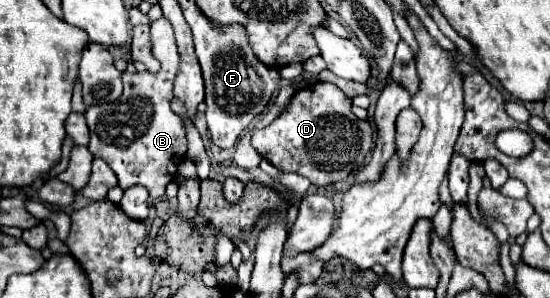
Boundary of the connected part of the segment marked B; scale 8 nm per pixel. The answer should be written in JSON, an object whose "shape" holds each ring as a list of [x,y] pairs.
{"shape":[[[165,18],[151,24],[151,42],[151,52],[161,62],[161,70],[157,74],[125,72],[123,96],[113,104],[87,108],[85,118],[91,132],[87,148],[95,158],[101,158],[111,166],[117,174],[119,186],[125,190],[141,184],[149,190],[151,198],[161,198],[165,194],[165,186],[175,178],[177,166],[183,162],[179,158],[187,152],[187,140],[181,118],[171,110],[173,82],[179,72],[179,52],[173,28]]]}

